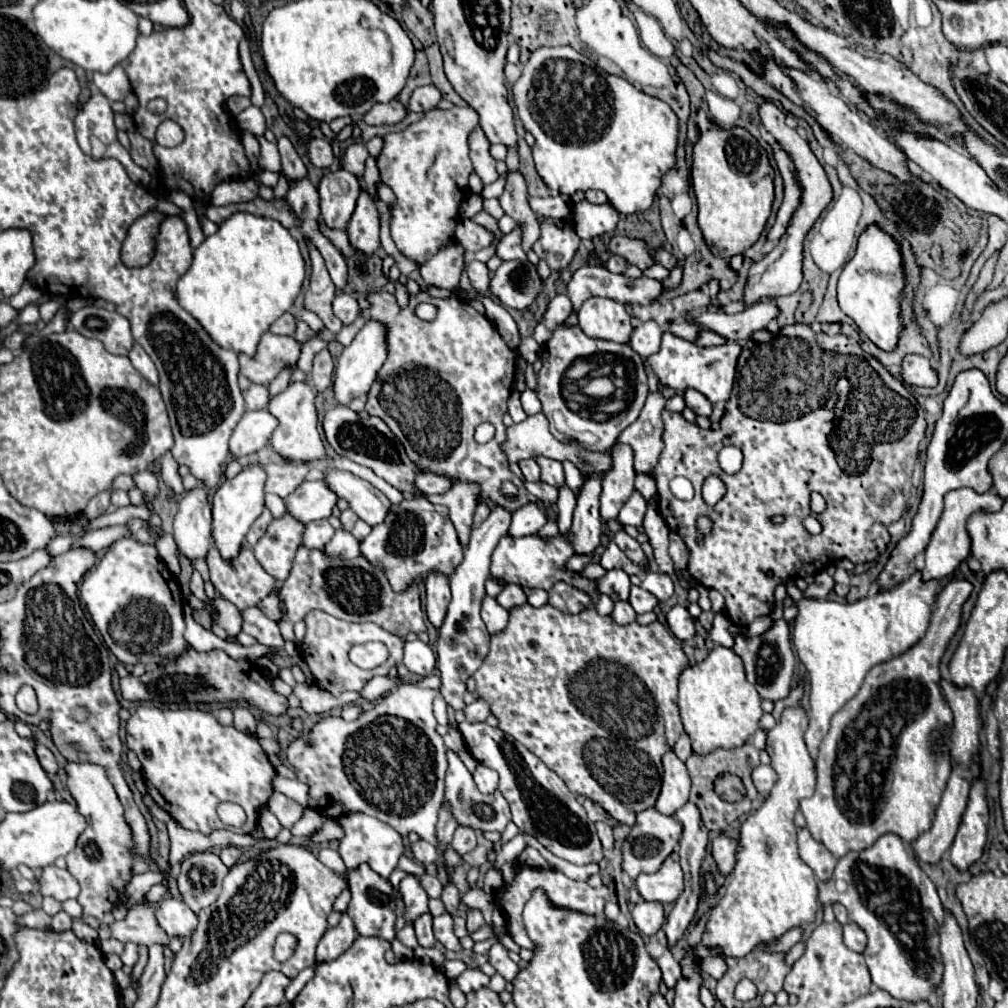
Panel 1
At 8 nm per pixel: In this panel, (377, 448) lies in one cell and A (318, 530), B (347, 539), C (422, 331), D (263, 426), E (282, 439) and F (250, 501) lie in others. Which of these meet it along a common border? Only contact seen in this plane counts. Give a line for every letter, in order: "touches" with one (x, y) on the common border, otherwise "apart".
A: apart
B: apart
C: touches (395, 437)
D: apart
E: touches (322, 432)
F: apart

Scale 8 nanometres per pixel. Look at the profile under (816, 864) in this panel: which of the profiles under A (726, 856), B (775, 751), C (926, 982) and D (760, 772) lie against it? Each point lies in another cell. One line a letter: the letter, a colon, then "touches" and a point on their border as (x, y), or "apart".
A: apart
B: touches (802, 858)
C: touches (831, 874)
D: apart

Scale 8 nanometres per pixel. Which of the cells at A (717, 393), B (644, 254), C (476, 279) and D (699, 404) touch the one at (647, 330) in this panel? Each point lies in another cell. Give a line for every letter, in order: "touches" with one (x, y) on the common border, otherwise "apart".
A: touches (659, 348)
B: apart
C: apart
D: apart

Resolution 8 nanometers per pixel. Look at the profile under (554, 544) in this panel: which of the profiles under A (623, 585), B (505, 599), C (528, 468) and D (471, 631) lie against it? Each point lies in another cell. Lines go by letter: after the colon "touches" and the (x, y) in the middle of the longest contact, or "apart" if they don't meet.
A: touches (598, 586)
B: touches (514, 583)
C: apart
D: touches (492, 553)

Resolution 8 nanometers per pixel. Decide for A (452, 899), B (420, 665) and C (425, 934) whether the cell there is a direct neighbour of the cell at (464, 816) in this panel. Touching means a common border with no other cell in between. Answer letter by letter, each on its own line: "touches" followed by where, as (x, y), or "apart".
A: apart
B: apart
C: apart

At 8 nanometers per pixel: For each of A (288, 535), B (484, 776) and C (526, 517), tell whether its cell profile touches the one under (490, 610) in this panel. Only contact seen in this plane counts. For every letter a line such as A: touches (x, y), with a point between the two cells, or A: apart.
A: apart
B: apart
C: apart

